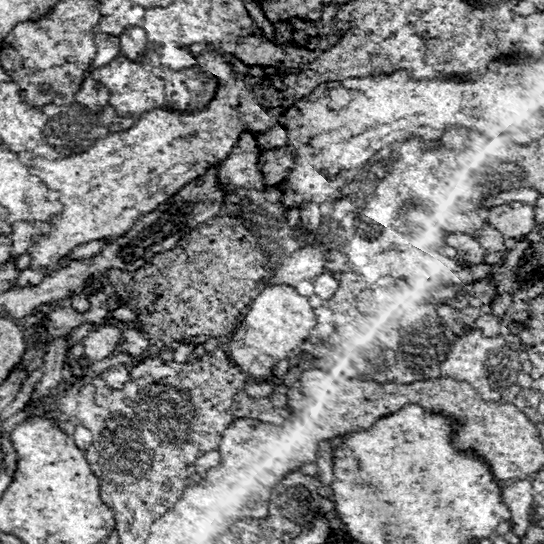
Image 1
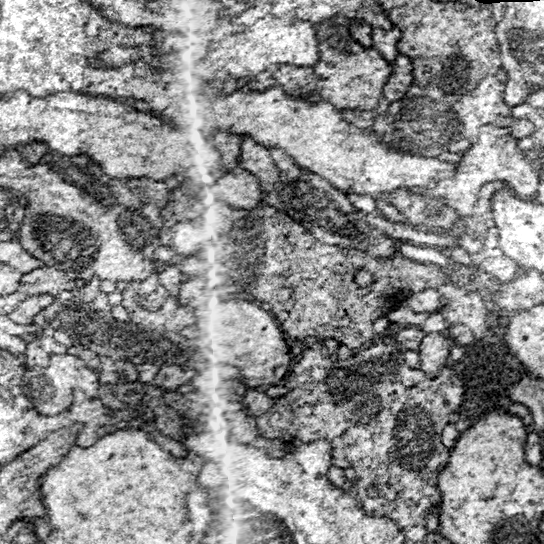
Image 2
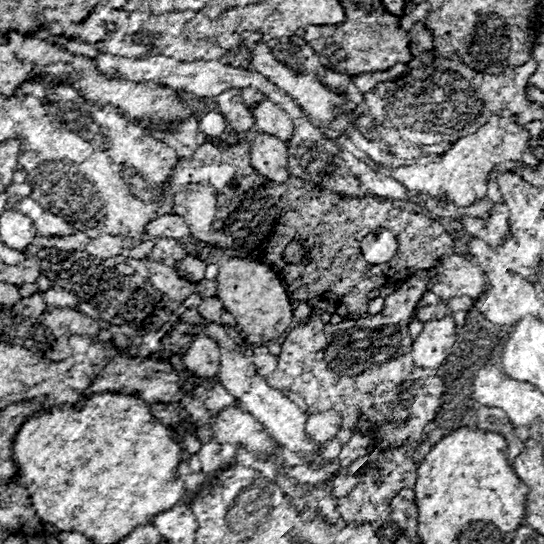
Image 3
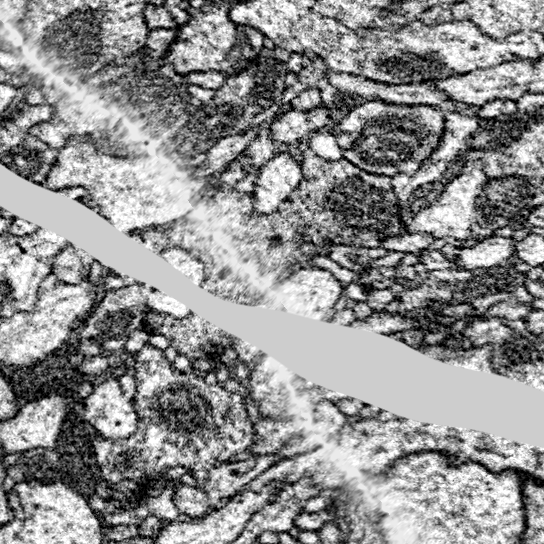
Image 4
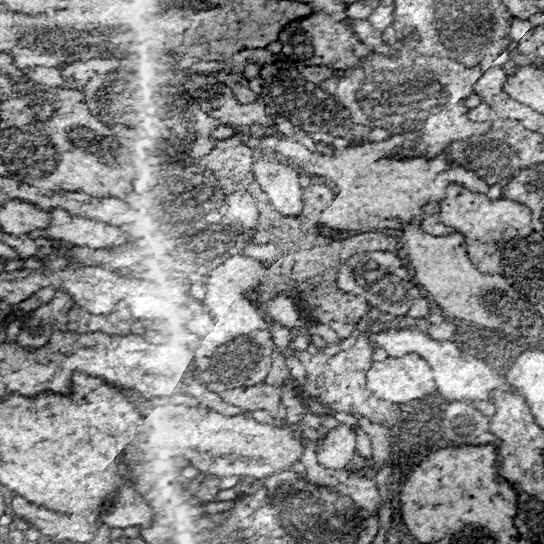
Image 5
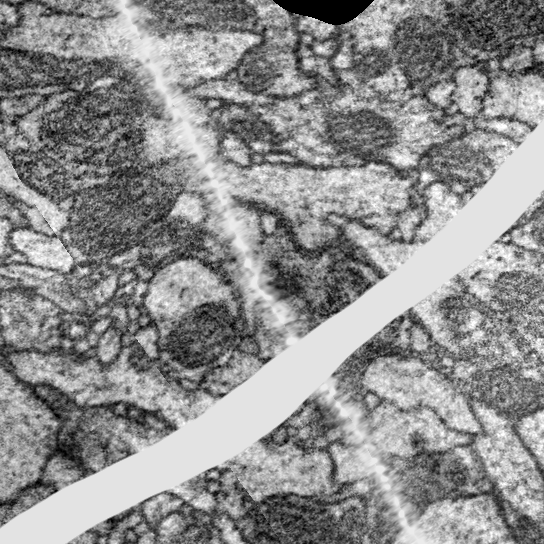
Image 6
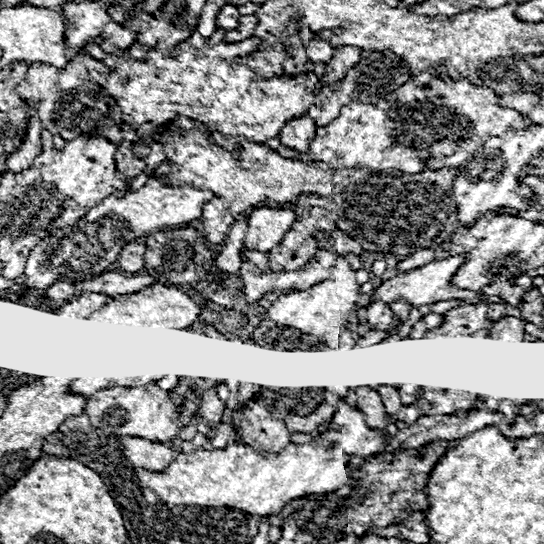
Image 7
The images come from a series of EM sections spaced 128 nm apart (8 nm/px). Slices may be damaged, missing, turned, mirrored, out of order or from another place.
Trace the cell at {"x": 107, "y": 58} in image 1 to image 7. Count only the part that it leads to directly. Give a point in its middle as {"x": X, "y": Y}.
{"x": 206, "y": 21}

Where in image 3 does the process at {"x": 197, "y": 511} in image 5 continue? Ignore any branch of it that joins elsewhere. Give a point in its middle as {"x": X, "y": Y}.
{"x": 208, "y": 456}

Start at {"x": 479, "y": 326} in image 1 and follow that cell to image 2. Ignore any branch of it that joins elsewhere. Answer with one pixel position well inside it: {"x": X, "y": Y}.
{"x": 35, "y": 355}

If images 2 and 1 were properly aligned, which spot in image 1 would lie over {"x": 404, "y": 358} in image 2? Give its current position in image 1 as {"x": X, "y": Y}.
{"x": 126, "y": 362}

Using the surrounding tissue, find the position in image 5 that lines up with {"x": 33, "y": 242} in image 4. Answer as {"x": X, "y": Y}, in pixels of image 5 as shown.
{"x": 487, "y": 210}

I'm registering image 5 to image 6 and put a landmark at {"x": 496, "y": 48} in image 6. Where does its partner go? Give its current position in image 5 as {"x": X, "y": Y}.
{"x": 528, "y": 8}

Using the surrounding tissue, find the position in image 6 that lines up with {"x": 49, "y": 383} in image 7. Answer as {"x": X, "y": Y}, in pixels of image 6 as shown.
{"x": 480, "y": 407}

